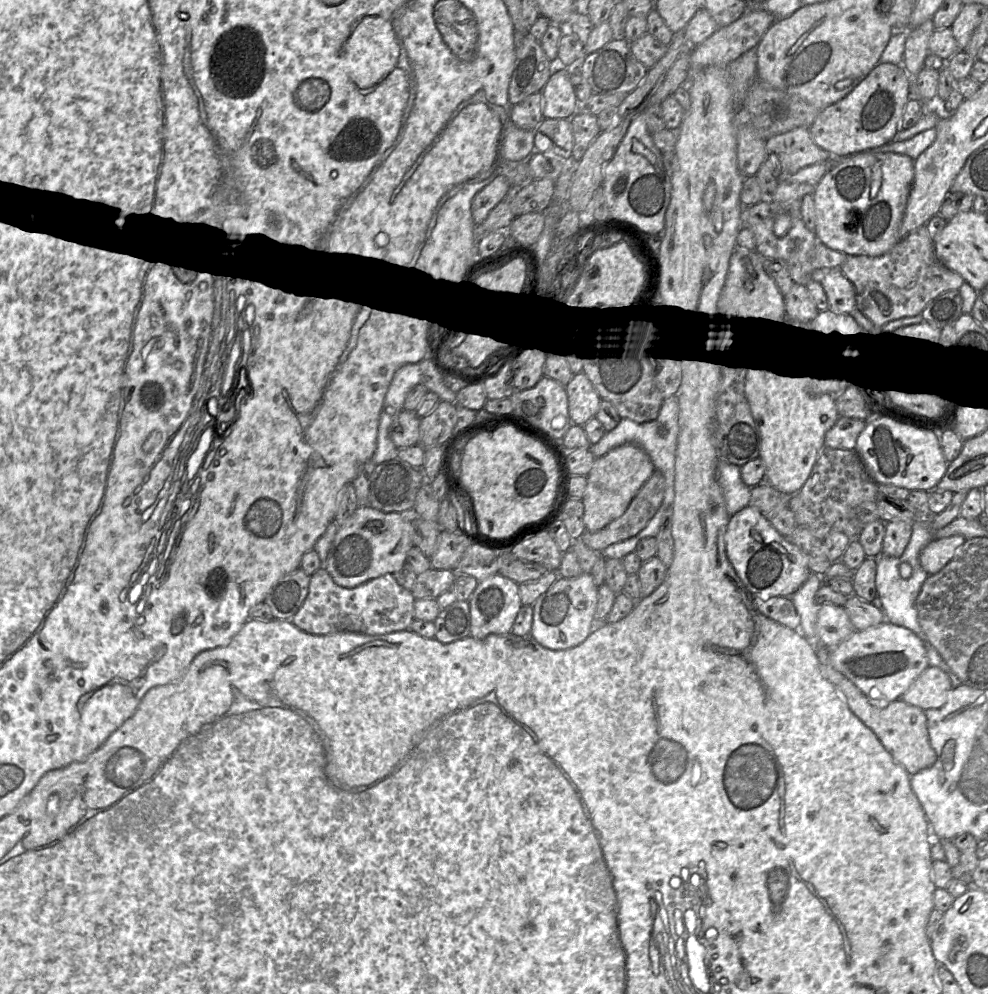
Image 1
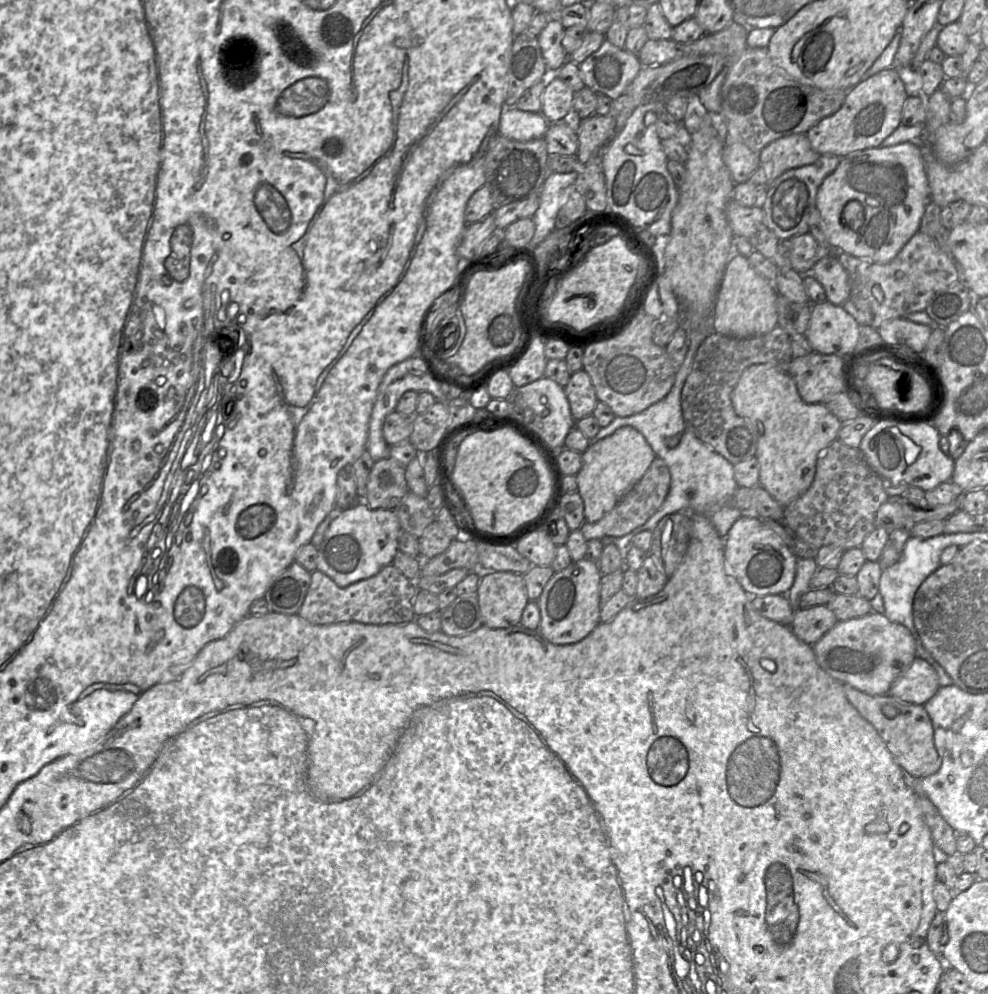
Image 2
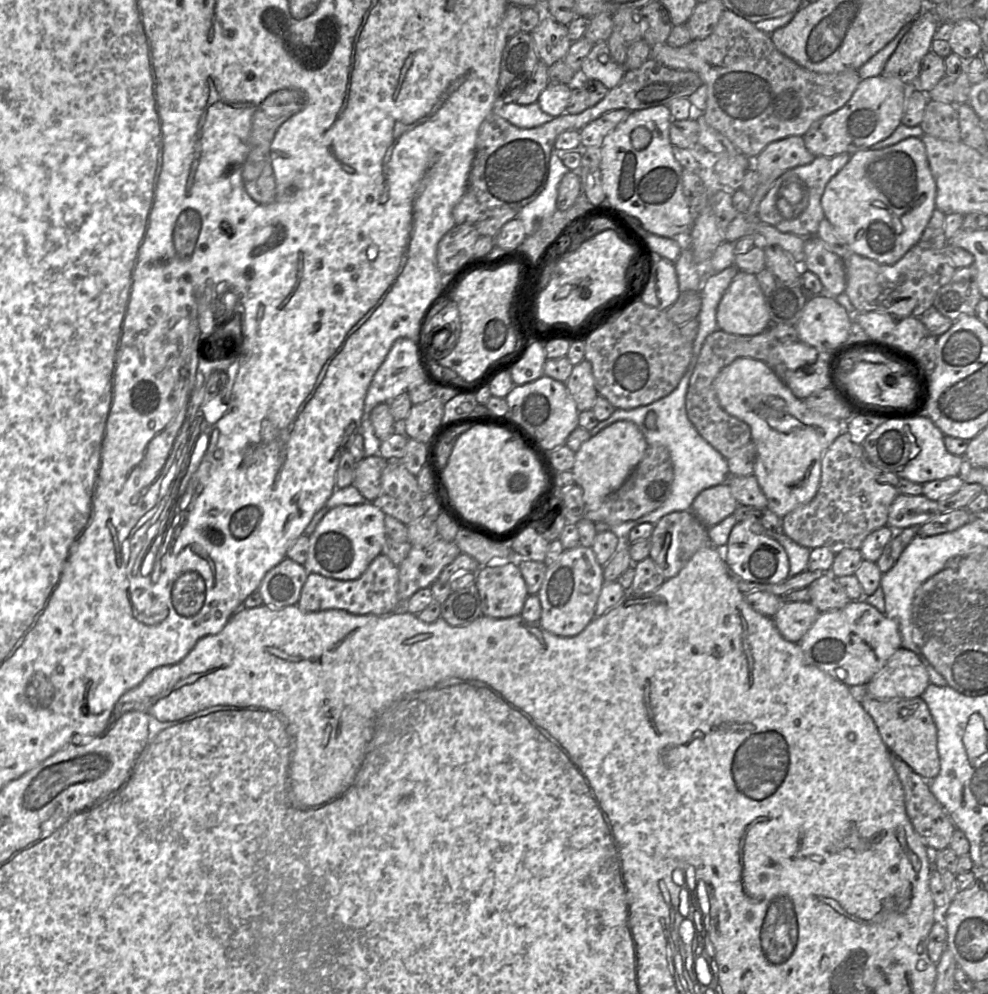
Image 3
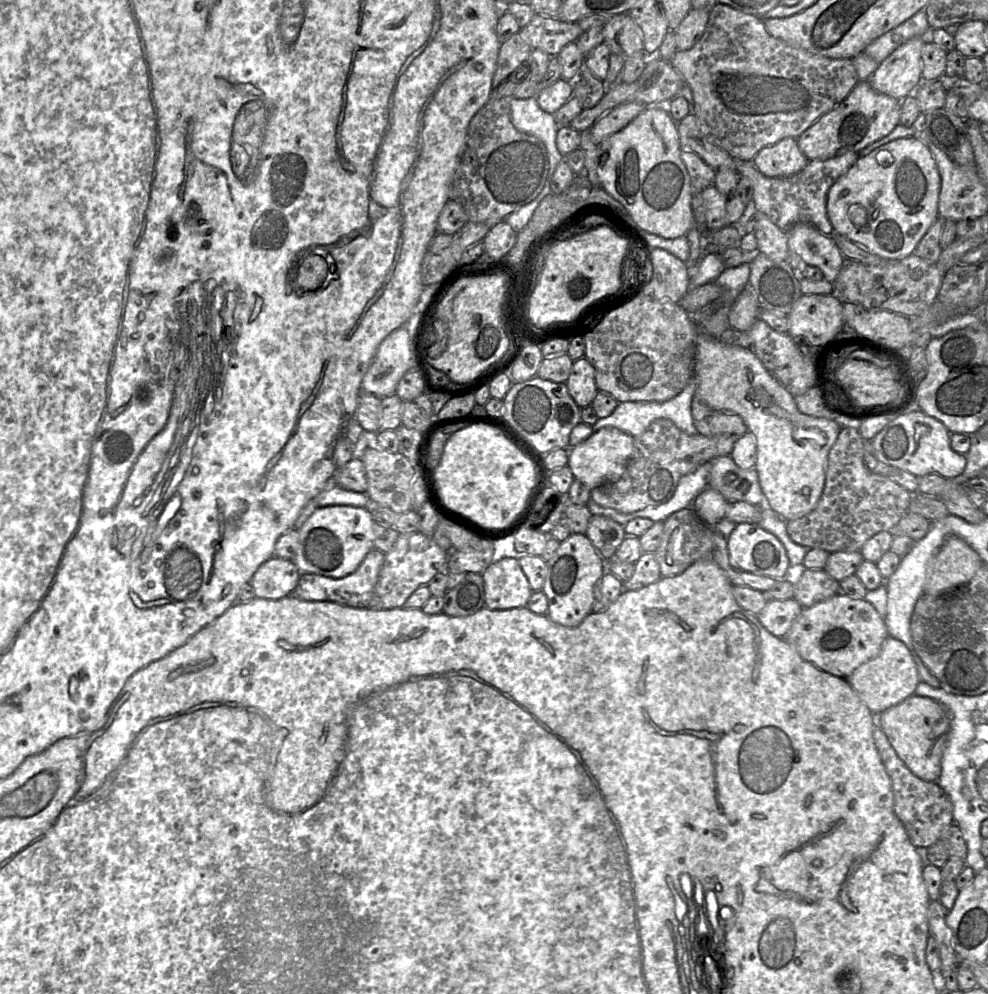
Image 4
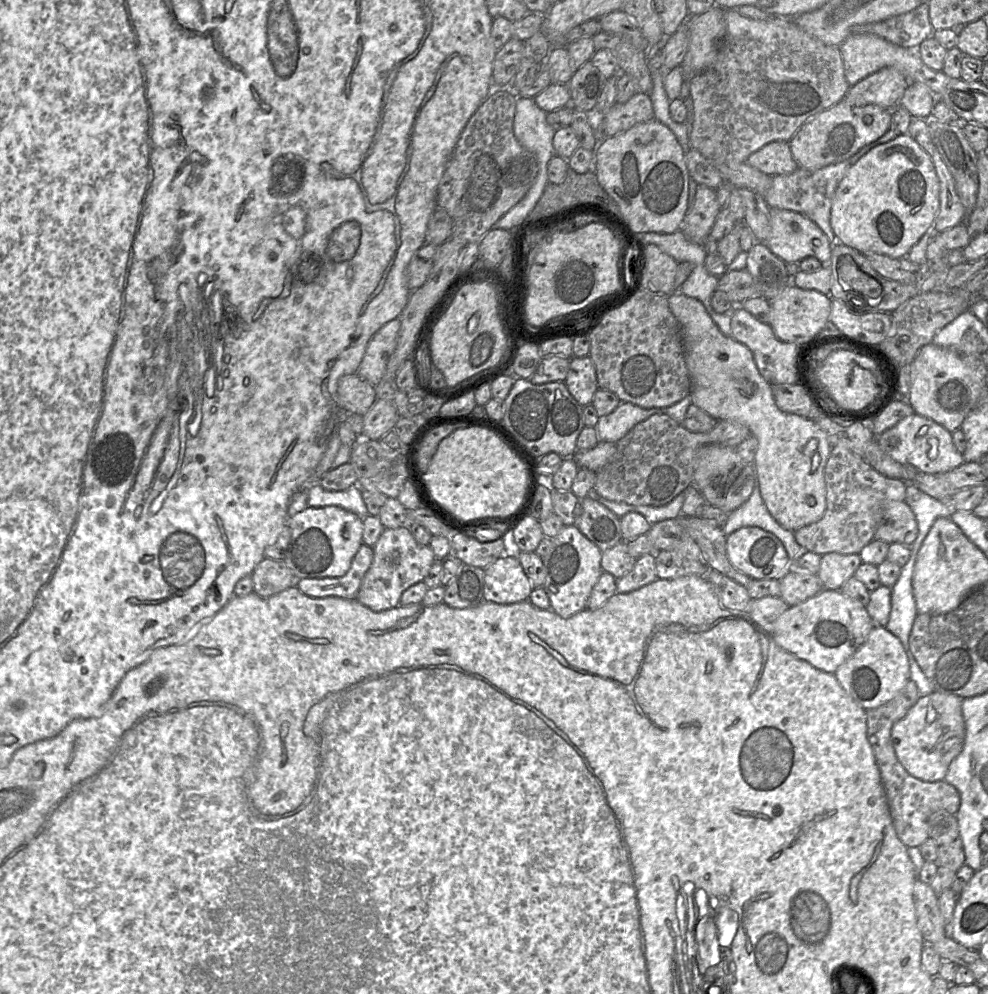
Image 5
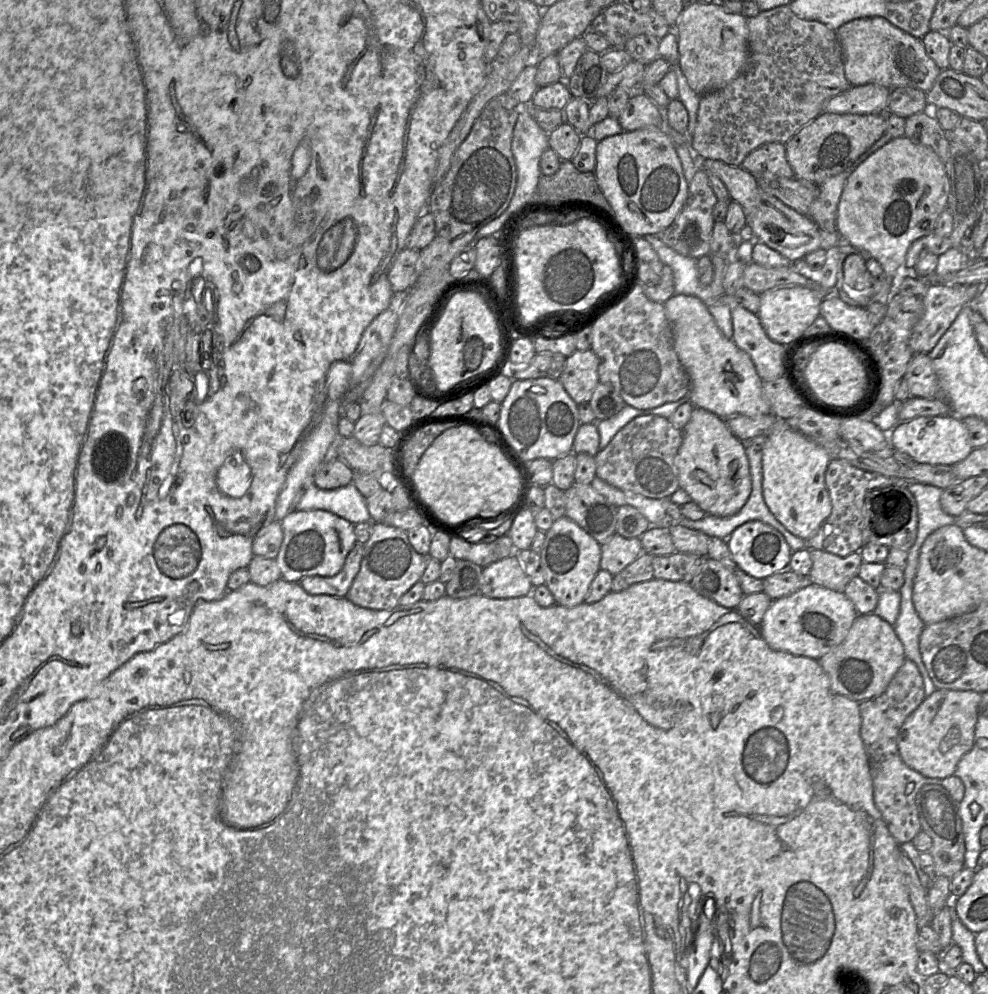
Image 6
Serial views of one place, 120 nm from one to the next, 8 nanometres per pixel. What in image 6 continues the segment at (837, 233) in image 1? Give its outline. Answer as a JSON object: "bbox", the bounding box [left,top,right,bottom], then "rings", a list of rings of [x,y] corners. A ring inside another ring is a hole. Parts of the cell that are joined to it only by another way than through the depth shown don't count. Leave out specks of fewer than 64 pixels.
{"bbox":[836,135,949,327],"rings":[[[904,135],[892,138],[882,147],[880,147],[871,155],[869,155],[848,176],[838,203],[837,215],[836,215],[836,231],[845,242],[853,245],[856,248],[868,252],[872,258],[877,260],[881,264],[885,272],[885,278],[883,279],[883,288],[877,294],[875,294],[874,297],[872,297],[872,302],[866,307],[869,313],[869,319],[875,327],[882,321],[882,319],[886,314],[888,302],[892,297],[892,295],[896,292],[897,282],[908,273],[913,273],[913,268],[906,268],[904,265],[906,253],[909,246],[914,240],[919,239],[933,232],[933,229],[935,227],[939,215],[947,207],[948,193],[949,193],[949,180],[945,170],[944,163],[940,160],[937,154],[930,147],[922,145],[920,143],[915,143],[910,138]]]}

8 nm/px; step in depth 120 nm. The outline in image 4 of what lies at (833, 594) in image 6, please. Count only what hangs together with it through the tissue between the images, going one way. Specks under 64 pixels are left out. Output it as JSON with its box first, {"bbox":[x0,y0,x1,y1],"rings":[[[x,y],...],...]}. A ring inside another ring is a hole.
{"bbox":[784,591,888,679],"rings":[[[840,591],[811,607],[803,608],[784,639],[805,661],[831,675],[847,679],[859,666],[880,653],[882,644],[888,636],[885,620],[872,604],[865,599],[853,599]]]}

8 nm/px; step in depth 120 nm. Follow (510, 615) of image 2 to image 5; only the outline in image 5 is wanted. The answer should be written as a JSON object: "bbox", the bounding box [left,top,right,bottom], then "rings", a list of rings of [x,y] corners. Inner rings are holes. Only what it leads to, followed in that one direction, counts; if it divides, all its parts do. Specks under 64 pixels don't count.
{"bbox":[484,556,533,604],"rings":[[[501,556],[484,568],[484,600],[512,604],[529,600],[533,585],[518,558]]]}

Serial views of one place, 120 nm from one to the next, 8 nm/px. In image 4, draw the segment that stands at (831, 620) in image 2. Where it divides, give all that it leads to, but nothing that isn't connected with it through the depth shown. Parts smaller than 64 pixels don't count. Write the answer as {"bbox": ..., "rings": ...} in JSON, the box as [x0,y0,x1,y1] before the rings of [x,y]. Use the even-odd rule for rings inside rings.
{"bbox":[758,598,802,638],"rings":[[[794,598],[768,601],[758,619],[772,635],[784,638],[802,609]]]}

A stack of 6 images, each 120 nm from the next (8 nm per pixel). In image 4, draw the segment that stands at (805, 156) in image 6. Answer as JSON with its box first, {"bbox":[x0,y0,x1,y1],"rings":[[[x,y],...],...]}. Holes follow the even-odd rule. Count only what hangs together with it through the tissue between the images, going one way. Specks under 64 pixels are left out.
{"bbox":[797,80,901,161],"rings":[[[860,80],[843,101],[797,138],[799,149],[809,161],[827,160],[848,151],[858,152],[888,135],[899,124],[900,105],[901,100],[874,90],[869,80]]]}

